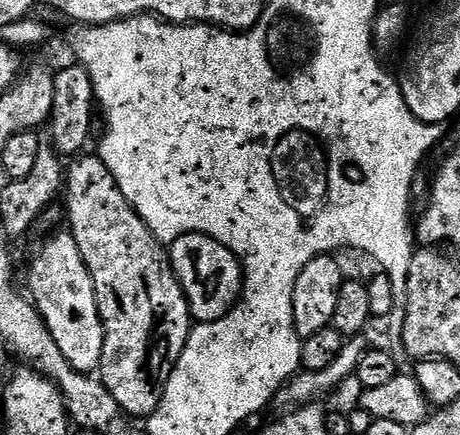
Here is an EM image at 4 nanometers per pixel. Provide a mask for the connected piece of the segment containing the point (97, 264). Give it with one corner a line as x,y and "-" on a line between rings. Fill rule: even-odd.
79,156
69,162
64,177
64,198
66,213
70,216
68,232
76,239
76,247
80,247
80,255
84,255
84,263
92,275
96,303
102,316
102,325
106,328
100,379
116,399
123,414
131,413
134,417
145,419
158,410
170,372
190,337
190,308
174,275
174,267
163,242
157,241
150,228
128,203
128,199
124,199
116,179
112,179
112,171
108,171
101,156
86,156

